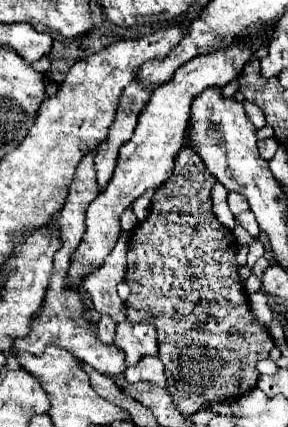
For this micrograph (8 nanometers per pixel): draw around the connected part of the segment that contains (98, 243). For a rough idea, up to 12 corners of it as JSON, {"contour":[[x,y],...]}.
{"contour":[[260,41],[194,57],[152,91],[86,211],[70,281],[100,267],[120,215],[160,187],[192,101],[240,77]]}

